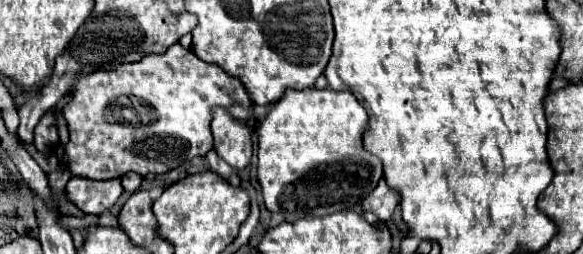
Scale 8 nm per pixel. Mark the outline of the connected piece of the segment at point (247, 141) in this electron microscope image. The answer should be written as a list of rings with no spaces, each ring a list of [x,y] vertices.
[[[214,109],[212,119],[214,151],[236,171],[244,169],[252,159],[252,131],[248,125],[232,119],[226,111]]]

